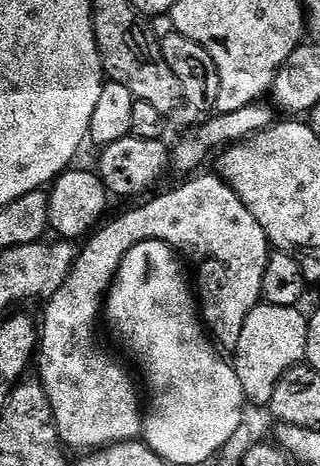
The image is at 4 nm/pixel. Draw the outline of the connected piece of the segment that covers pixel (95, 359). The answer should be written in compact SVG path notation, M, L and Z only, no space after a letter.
M203 175L188 179L191 180L188 184L149 201L144 208L135 208L116 220L108 219L82 245L84 248L78 249L75 265L67 275L67 281L46 301L44 308L47 309L43 312L37 349L37 376L47 392L51 413L55 415L55 425L59 427L59 439L66 447L68 444L71 448L94 450L106 448L109 444L119 444L123 440L134 440L140 435L141 400L139 404L138 398L135 397L135 384L127 377L126 370L113 357L106 356L95 341L95 327L98 326L99 320L101 324L101 305L104 303L105 293L119 271L119 263L129 250L133 250L133 246L156 240L175 249L180 257L191 256L191 264L195 267L193 284L197 289L197 307L210 339L220 349L234 350L237 338L241 338L241 330L245 327L245 318L263 300L263 278L269 255L265 230L261 230L257 218L249 214L241 198L237 198L235 191L218 175Z

